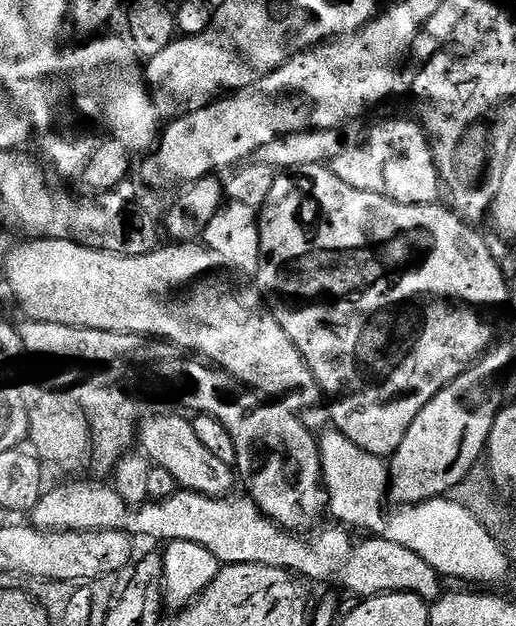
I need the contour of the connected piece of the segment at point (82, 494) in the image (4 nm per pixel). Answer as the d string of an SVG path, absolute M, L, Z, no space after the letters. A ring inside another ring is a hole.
M73 481L70 485L61 485L58 489L51 490L50 493L49 490L42 492L39 503L31 514L31 521L37 528L54 533L121 529L137 539L150 537L153 541L169 541L165 543L198 545L211 551L211 555L215 555L215 559L222 566L266 565L286 570L294 575L302 573L313 581L338 581L343 588L347 589L345 591L361 599L379 597L383 593L414 593L426 603L432 603L442 596L441 574L435 571L435 567L431 567L431 563L427 563L427 559L419 559L415 551L407 547L399 547L399 543L391 543L387 539L373 535L365 539L369 541L361 541L358 545L353 545L352 539L345 534L348 532L341 527L322 528L312 535L298 535L276 525L270 517L266 517L261 512L261 508L248 495L237 496L208 497L202 493L192 493L189 489L181 489L162 501L150 500L148 503L134 507L118 495L112 484L100 485L97 481Z

